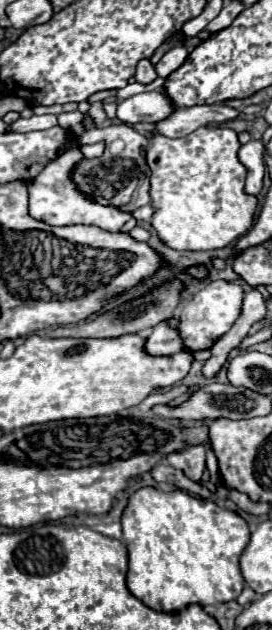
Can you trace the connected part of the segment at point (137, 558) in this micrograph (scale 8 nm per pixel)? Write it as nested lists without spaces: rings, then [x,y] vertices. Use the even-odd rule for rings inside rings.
[[[143,487],[131,495],[129,505],[121,517],[121,525],[123,541],[129,549],[127,587],[147,607],[163,613],[175,613],[193,603],[205,607],[227,603],[241,595],[245,581],[241,577],[239,557],[249,543],[249,529],[245,519],[241,519],[237,513],[227,511],[213,501],[195,499],[183,491],[163,493],[153,487]]]

